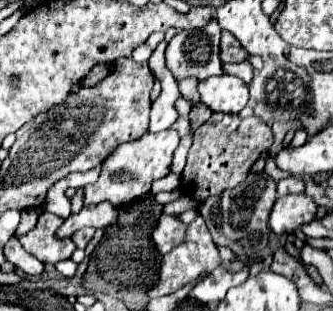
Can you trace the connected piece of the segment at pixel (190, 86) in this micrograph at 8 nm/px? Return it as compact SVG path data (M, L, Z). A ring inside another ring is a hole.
M182 79L178 85L180 85L182 97L186 97L188 101L198 101L198 91L196 91L198 79Z

